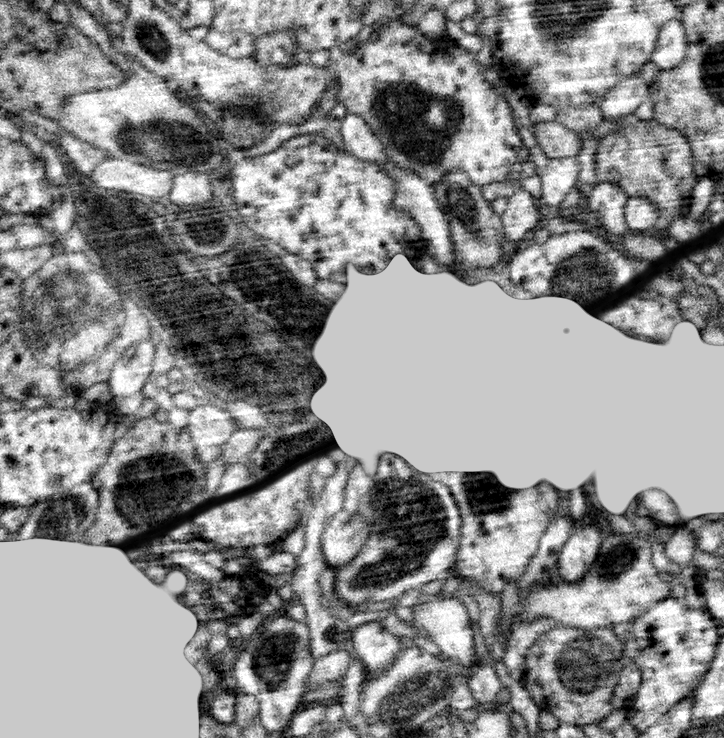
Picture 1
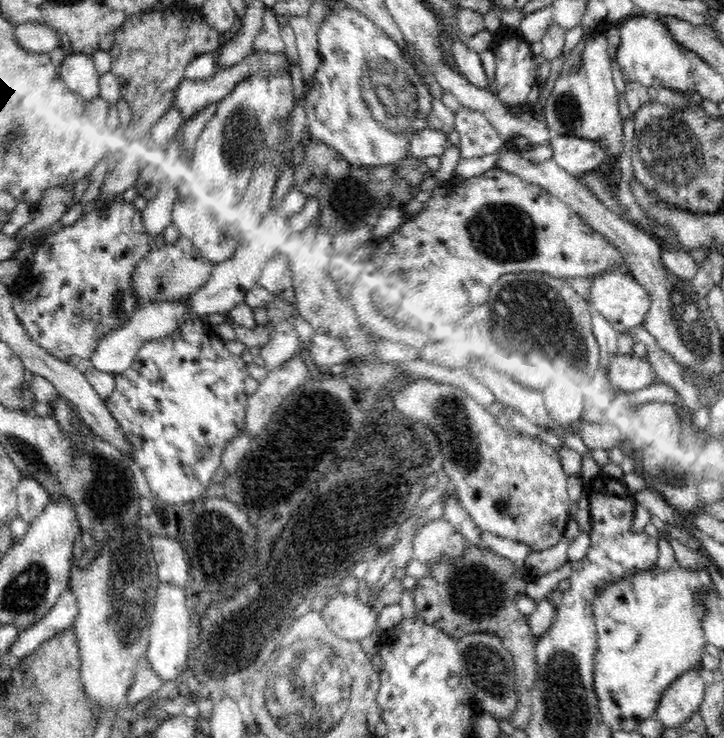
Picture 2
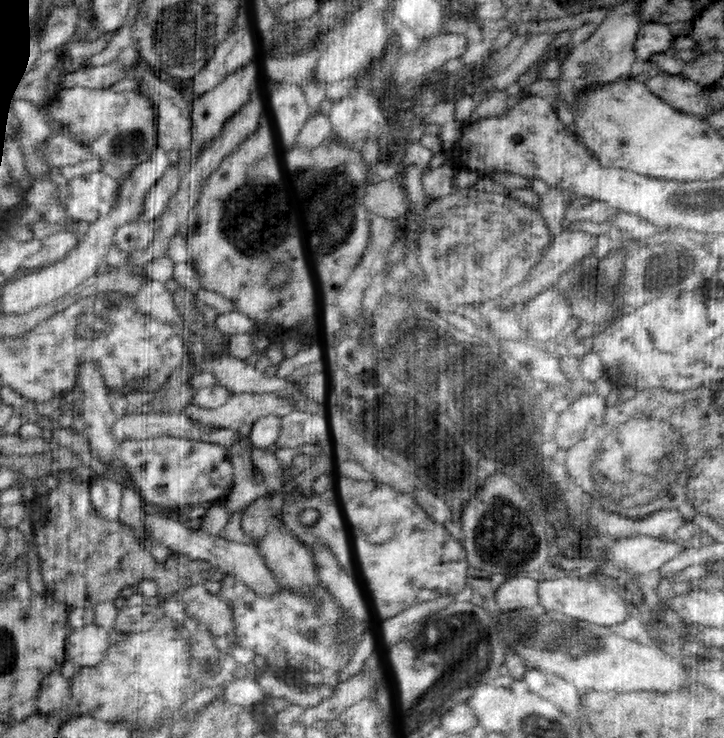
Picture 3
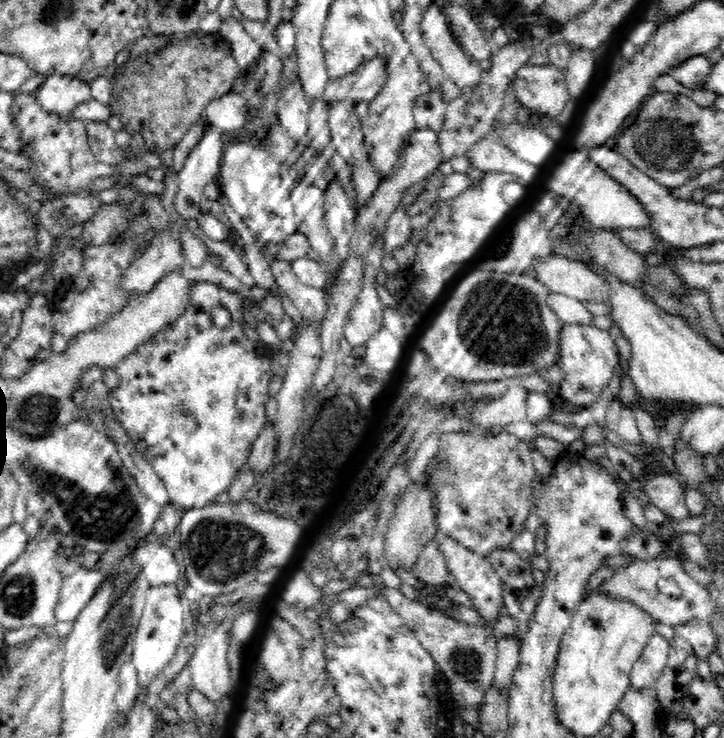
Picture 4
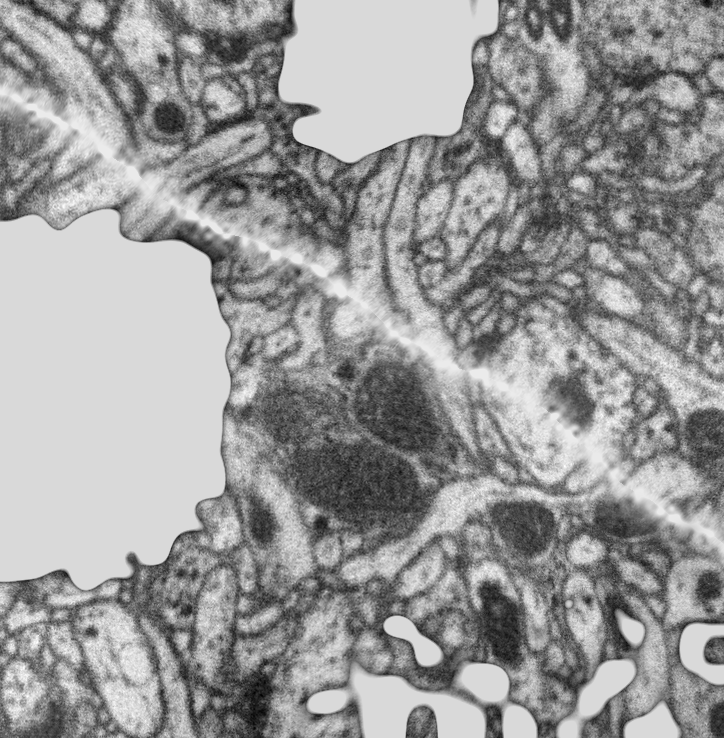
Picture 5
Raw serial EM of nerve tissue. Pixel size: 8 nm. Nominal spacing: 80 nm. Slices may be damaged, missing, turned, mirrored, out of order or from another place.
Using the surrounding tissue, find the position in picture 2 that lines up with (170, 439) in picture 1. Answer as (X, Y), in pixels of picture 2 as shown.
(428, 569)

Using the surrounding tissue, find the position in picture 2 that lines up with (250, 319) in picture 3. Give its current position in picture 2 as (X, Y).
(392, 236)

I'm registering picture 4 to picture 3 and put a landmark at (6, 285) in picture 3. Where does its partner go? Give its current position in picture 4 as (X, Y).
(438, 4)

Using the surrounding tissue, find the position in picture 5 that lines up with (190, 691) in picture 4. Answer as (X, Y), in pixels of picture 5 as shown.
(554, 661)

